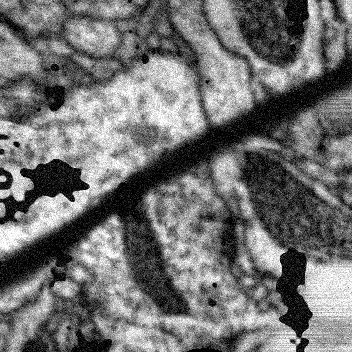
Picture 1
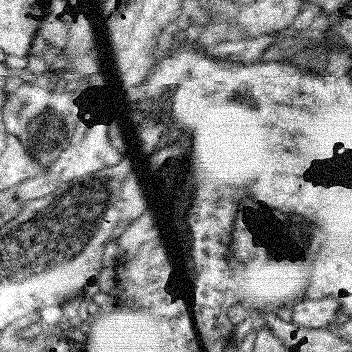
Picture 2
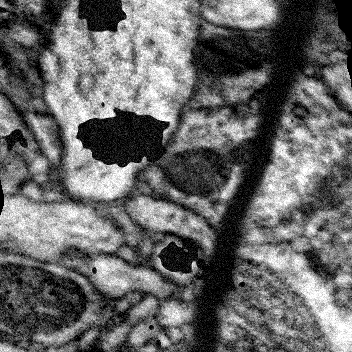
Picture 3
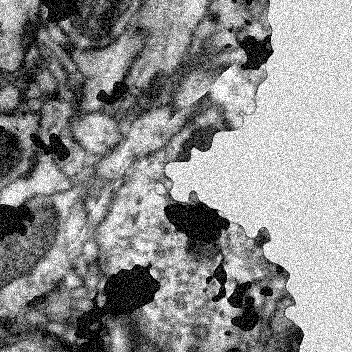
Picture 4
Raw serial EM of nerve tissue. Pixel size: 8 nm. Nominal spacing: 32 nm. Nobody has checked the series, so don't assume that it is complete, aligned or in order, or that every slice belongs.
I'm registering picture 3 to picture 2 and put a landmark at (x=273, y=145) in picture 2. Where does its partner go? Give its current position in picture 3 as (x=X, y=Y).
(x=133, y=98)

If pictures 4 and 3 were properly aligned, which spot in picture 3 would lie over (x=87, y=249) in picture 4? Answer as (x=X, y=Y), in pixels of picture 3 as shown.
(x=257, y=240)

